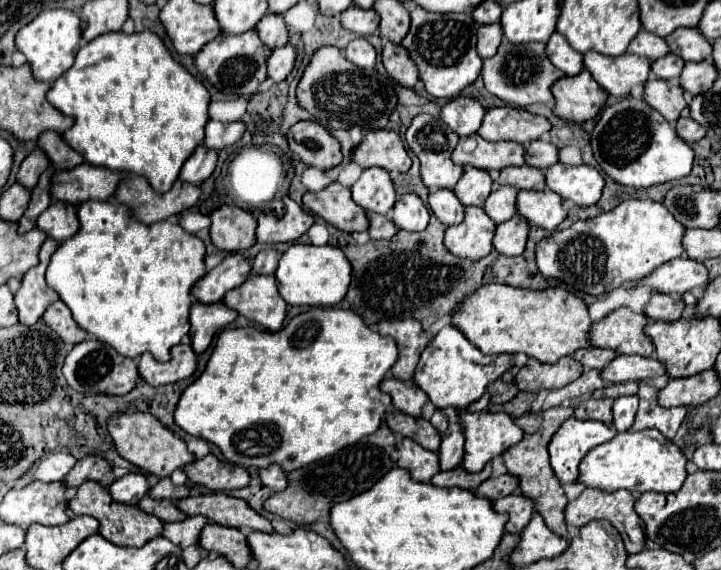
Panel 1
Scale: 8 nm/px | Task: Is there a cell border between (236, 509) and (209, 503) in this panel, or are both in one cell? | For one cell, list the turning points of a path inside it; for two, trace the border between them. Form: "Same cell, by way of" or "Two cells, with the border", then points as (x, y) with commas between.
Same cell, by way of (224, 505)

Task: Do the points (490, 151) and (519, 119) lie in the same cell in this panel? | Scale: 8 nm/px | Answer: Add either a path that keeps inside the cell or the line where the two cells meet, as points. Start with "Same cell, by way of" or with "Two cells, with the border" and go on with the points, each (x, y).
Two cells, with the border (477, 133), (481, 138), (487, 140), (487, 142), (509, 141), (517, 142), (517, 144), (526, 145)

